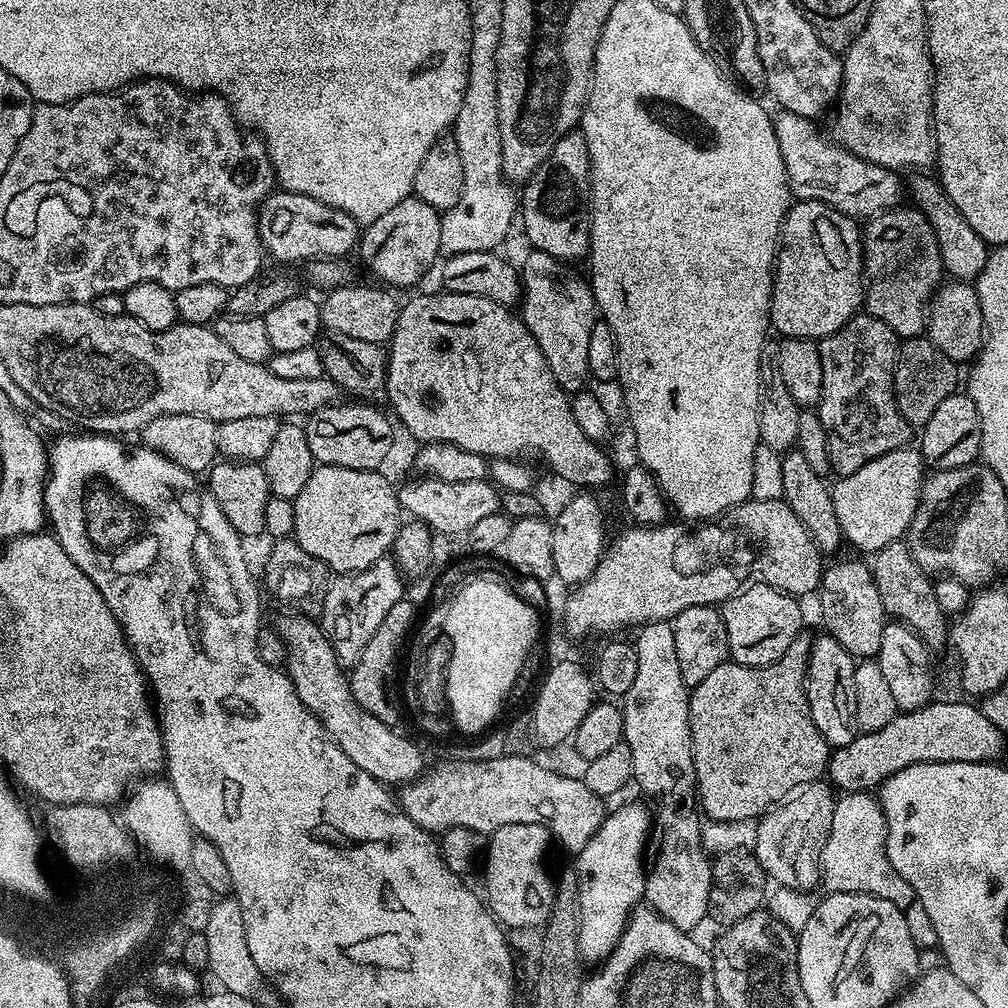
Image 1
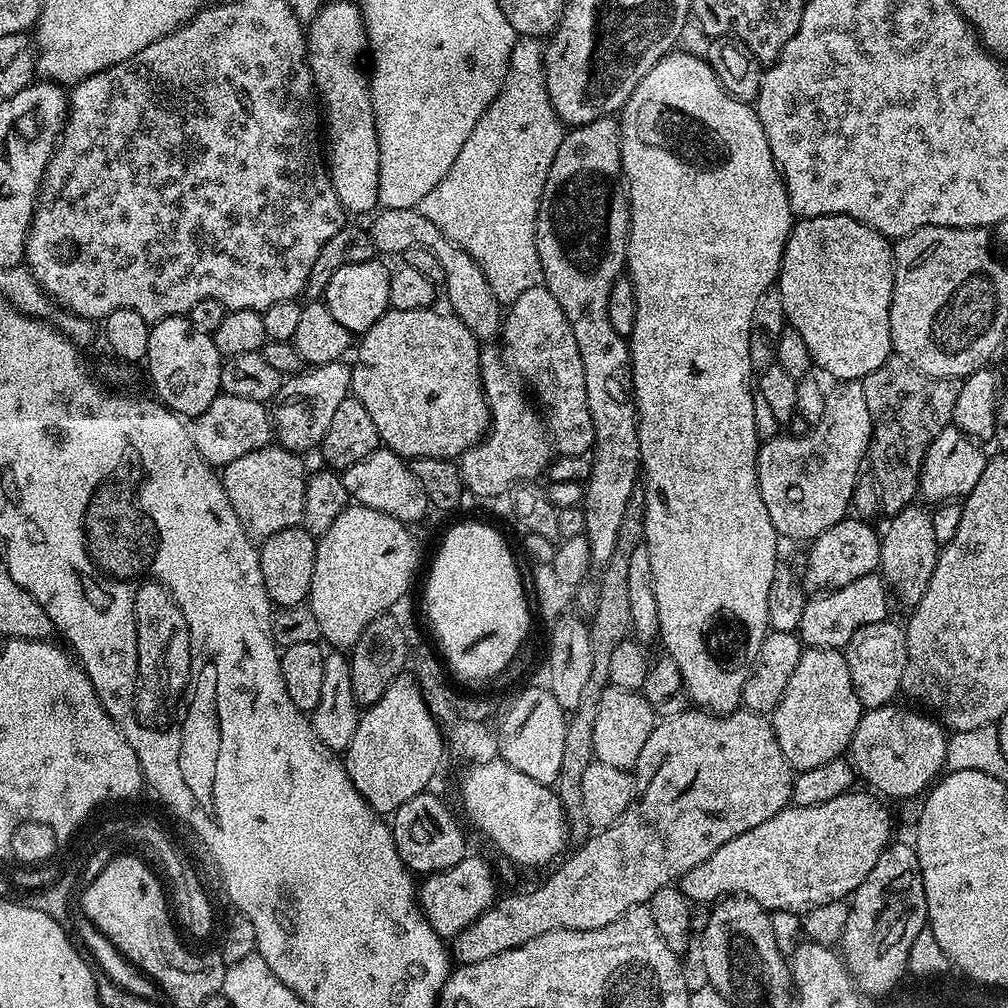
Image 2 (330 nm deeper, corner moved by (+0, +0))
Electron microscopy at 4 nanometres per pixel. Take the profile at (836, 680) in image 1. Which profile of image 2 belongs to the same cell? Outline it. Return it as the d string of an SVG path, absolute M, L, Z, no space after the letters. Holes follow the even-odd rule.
M805 647L790 683L786 685L786 694L782 694L782 702L778 702L770 719L786 762L796 772L805 772L841 759L851 749L861 715L858 694L854 694L850 666L843 651Z

